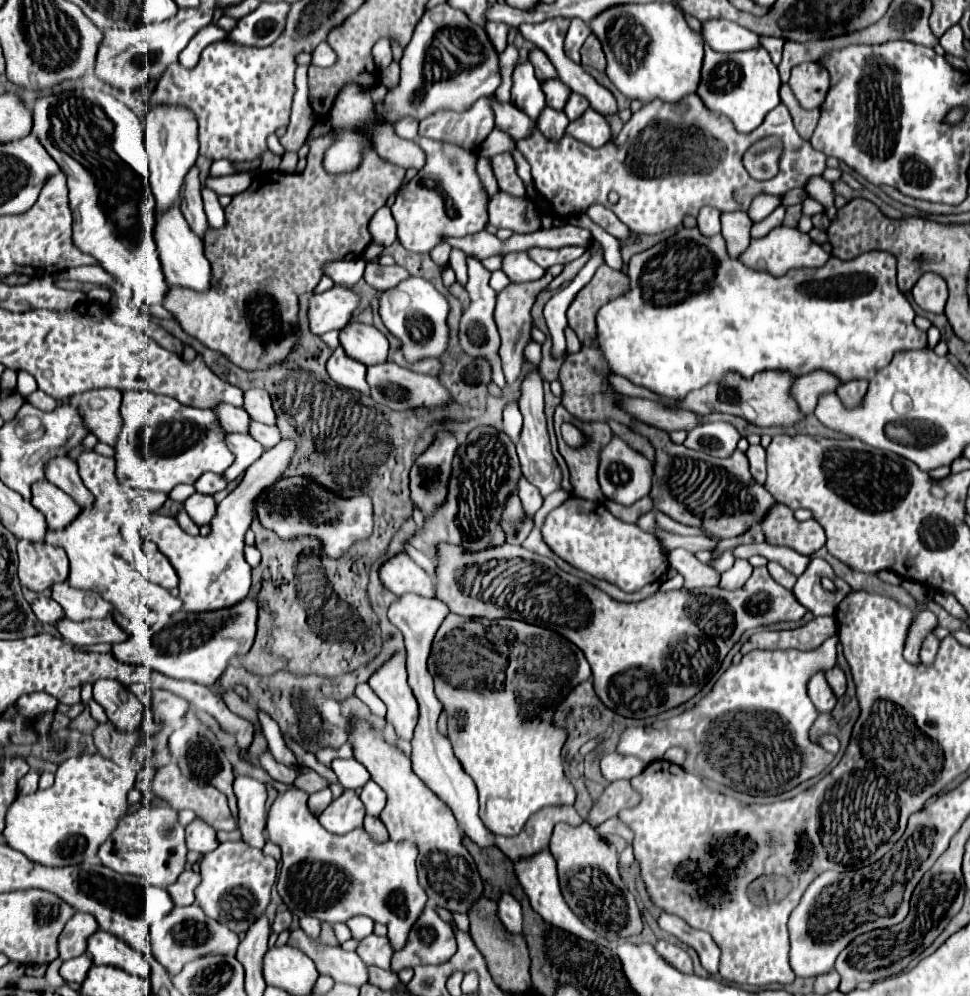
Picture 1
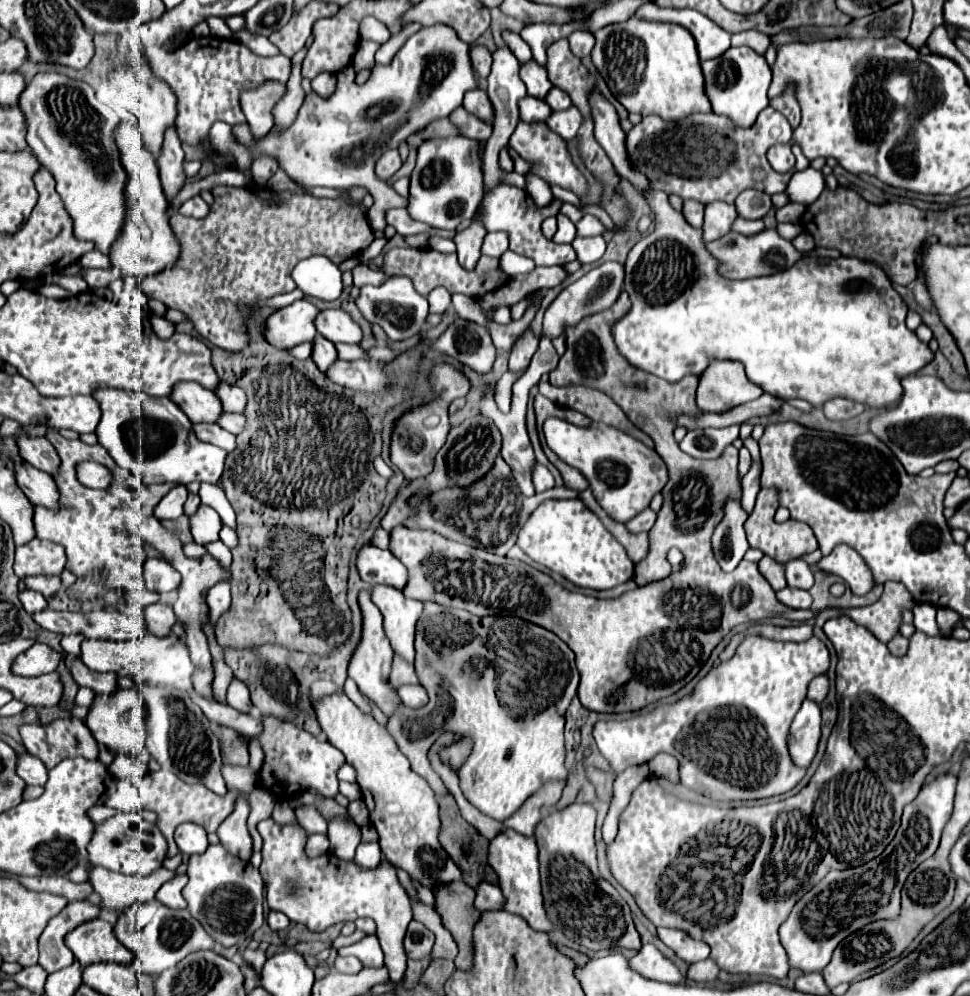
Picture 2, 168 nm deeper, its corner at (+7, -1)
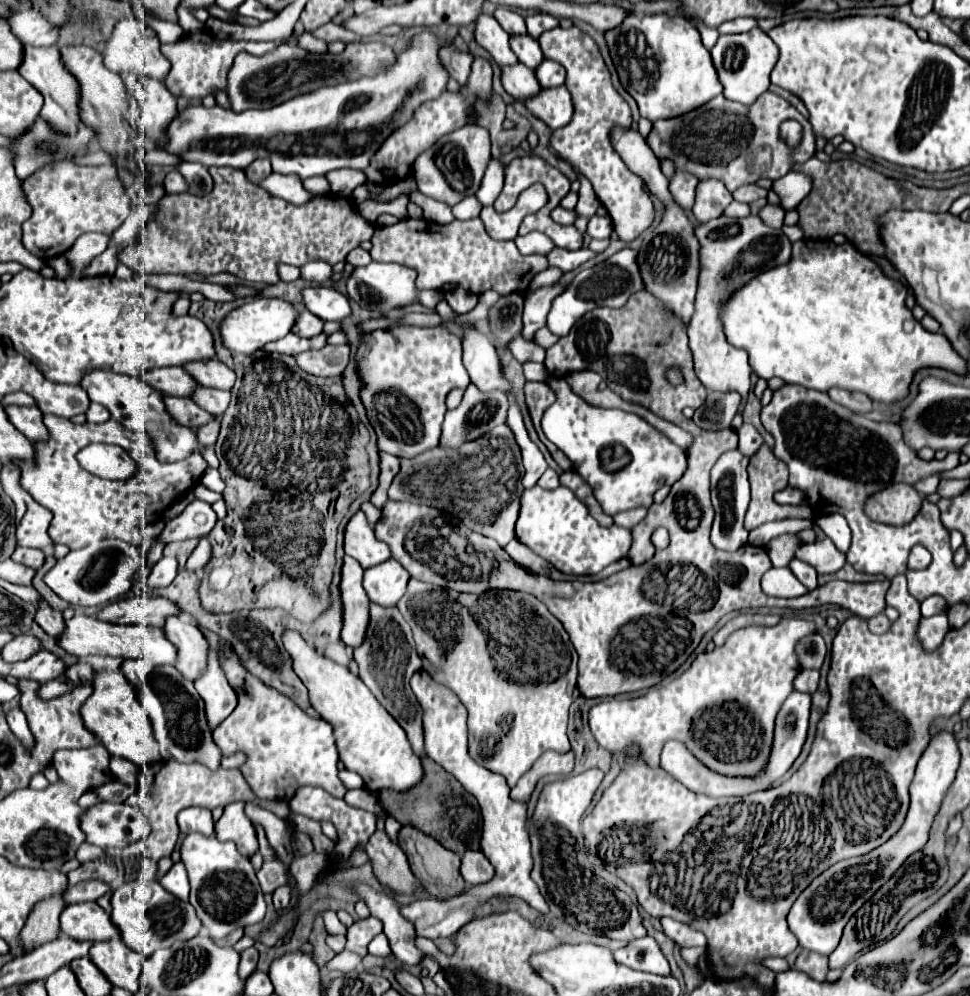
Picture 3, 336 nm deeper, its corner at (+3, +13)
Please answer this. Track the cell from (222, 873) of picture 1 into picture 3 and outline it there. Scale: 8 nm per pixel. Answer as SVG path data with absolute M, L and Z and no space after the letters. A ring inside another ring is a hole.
M191 833L181 845L181 861L189 873L191 905L195 907L211 939L219 941L239 927L263 921L267 903L263 899L255 869L231 841L219 841L215 835L205 837L201 833Z

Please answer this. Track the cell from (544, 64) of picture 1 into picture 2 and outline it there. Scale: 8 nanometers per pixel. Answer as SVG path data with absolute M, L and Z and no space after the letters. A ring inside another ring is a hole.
M503 31L503 41L505 45L513 51L513 55L519 59L519 63L525 63L525 61L531 61L531 51L529 51L529 45L519 37L519 33L513 33L513 31Z

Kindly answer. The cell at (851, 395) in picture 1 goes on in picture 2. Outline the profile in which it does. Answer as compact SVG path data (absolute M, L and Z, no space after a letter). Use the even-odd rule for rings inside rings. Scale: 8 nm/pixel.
M835 397L835 399L829 399L823 405L823 411L825 411L825 417L827 419L845 421L845 419L851 419L851 417L861 415L865 411L865 405L863 403L857 403L857 401L851 401L851 399Z

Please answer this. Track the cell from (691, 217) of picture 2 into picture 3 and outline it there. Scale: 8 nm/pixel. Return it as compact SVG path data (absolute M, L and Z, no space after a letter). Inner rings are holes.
M677 171L675 177L673 177L671 183L669 183L671 195L675 197L675 201L677 201L685 211L691 211L691 207L693 207L693 203L695 203L697 183L699 183L699 179L697 179L695 175L683 173L683 171Z

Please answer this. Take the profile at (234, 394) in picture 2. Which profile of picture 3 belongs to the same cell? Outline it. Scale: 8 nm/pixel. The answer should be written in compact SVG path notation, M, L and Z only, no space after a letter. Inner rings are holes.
M209 359L209 361L193 361L183 365L195 381L199 381L203 387L215 387L215 389L231 389L235 385L235 371L231 371L225 363L219 359Z

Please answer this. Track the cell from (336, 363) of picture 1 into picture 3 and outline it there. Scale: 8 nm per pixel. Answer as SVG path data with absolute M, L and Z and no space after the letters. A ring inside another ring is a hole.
M303 311L299 315L299 321L293 327L293 333L301 335L301 337L315 337L321 331L323 331L323 321L319 317L315 317L313 313L309 313L309 311Z

